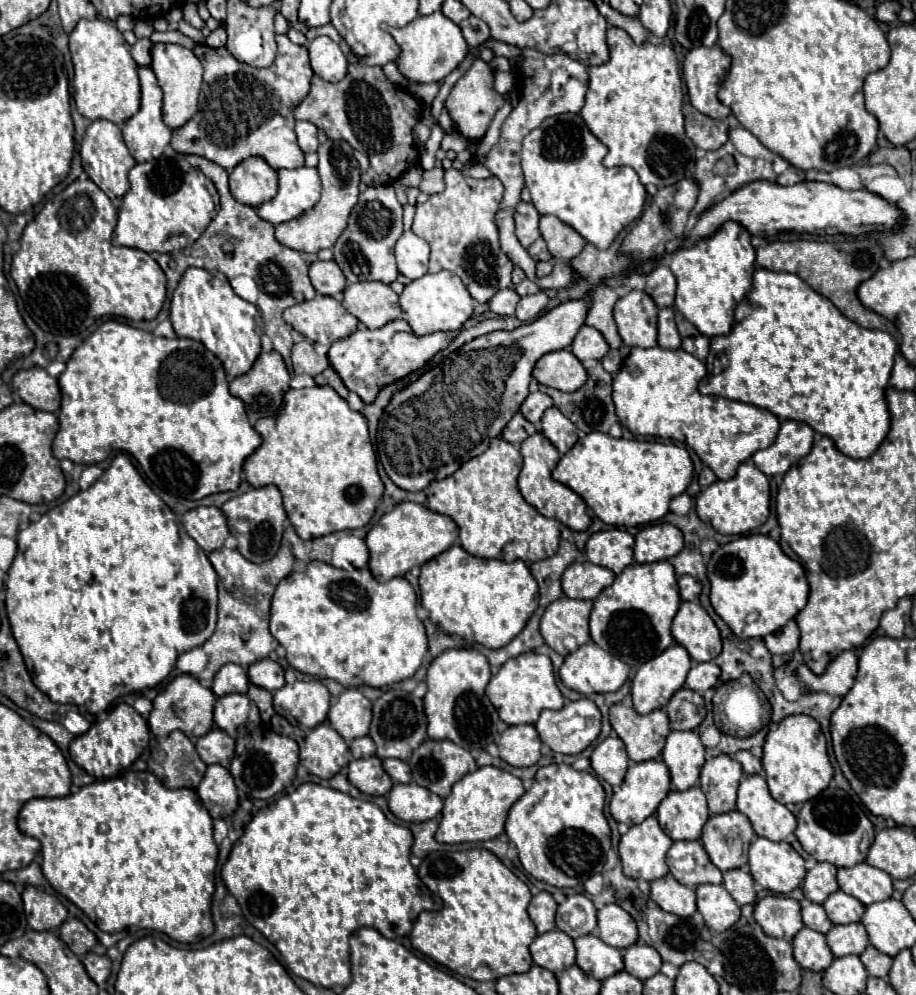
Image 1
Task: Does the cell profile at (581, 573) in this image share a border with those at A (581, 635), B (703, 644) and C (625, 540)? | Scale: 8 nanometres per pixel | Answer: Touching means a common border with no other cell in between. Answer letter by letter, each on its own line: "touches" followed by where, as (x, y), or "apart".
A: touches (577, 598)
B: apart
C: touches (600, 565)

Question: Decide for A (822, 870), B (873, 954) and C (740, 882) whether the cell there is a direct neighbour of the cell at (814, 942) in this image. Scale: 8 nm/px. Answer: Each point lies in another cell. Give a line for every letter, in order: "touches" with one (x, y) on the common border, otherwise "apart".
A: apart
B: apart
C: apart

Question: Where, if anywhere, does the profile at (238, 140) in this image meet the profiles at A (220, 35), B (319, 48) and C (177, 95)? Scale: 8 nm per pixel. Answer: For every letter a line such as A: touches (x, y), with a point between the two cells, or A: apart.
A: touches (214, 47)
B: touches (309, 58)
C: touches (199, 91)

